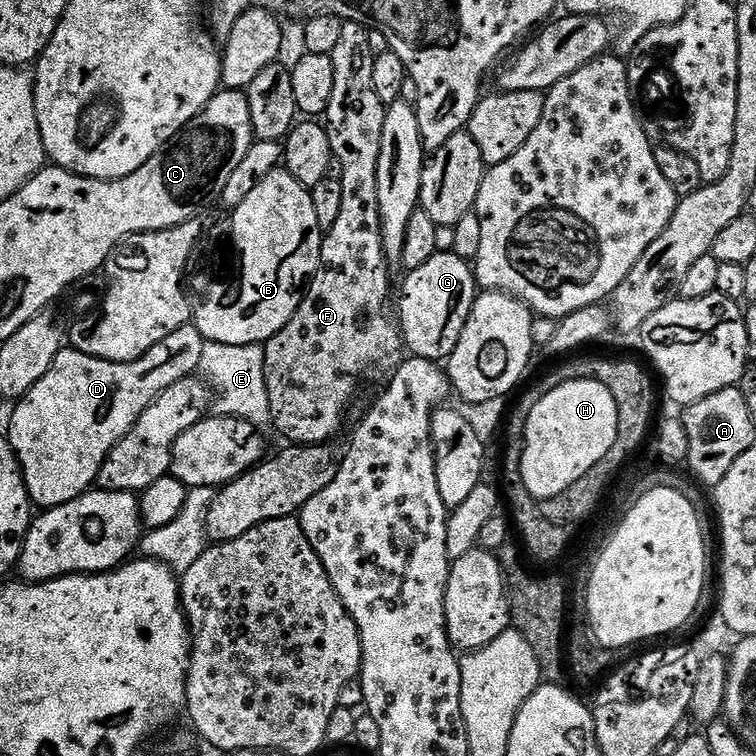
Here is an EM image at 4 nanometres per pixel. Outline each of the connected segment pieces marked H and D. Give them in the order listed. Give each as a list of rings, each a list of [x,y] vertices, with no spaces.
[[[597,380],[563,381],[529,412],[520,458],[526,490],[537,502],[563,497],[568,488],[607,458],[617,436],[614,393]]]
[[[71,346],[61,347],[52,365],[12,412],[6,439],[16,451],[20,470],[28,487],[28,496],[37,509],[56,508],[89,491],[88,478],[95,470],[96,461],[108,448],[112,436],[108,428],[128,428],[132,424],[132,391],[140,384],[140,374],[131,364],[119,364],[90,354],[82,354]]]

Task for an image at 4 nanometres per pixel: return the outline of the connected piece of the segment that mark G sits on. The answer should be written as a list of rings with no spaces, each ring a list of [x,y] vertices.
[[[438,250],[422,266],[411,269],[404,280],[404,293],[400,296],[400,316],[398,327],[402,333],[403,343],[409,348],[412,356],[422,356],[425,360],[437,362],[447,361],[452,355],[454,346],[458,346],[458,338],[462,338],[462,330],[472,313],[472,307],[478,295],[476,273],[473,265],[463,260],[459,254],[451,250]]]

